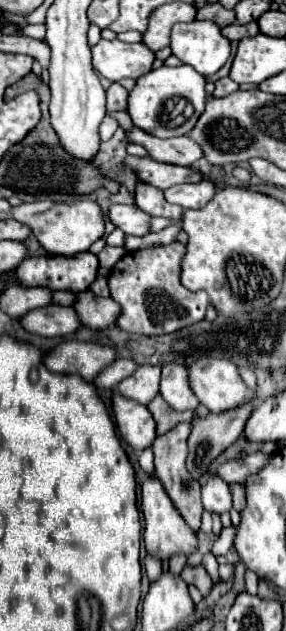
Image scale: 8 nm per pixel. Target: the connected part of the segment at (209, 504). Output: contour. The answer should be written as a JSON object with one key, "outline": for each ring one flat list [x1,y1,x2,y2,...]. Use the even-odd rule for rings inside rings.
{"outline":[[211,477,205,487,203,487,203,507,211,513,223,513,229,511,233,501,231,501,231,489,229,483,225,483,223,479]]}

